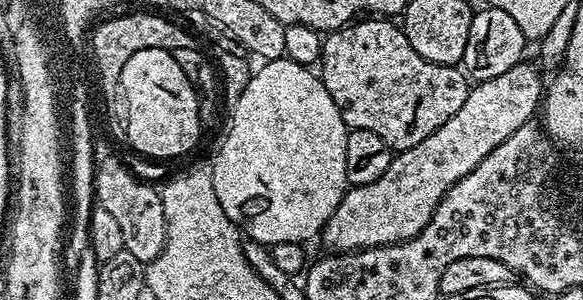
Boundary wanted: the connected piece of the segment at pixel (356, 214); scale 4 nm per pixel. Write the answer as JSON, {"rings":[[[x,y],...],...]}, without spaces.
{"rings":[[[523,62],[512,66],[510,70],[504,70],[504,74],[496,74],[496,78],[477,81],[471,87],[468,98],[464,98],[464,106],[460,106],[460,110],[456,110],[456,114],[452,114],[452,118],[448,118],[448,122],[440,126],[440,130],[428,134],[428,138],[424,138],[424,142],[416,142],[416,146],[401,149],[391,159],[388,170],[384,170],[380,178],[376,178],[376,182],[347,187],[340,206],[336,206],[320,233],[320,240],[330,247],[327,249],[341,254],[359,248],[379,248],[385,244],[411,240],[416,234],[420,234],[420,230],[428,226],[436,206],[440,206],[446,196],[446,191],[460,182],[460,178],[467,176],[481,160],[488,158],[488,154],[492,154],[492,150],[496,150],[500,142],[516,134],[520,126],[535,119],[536,111],[544,99],[543,73],[535,68],[529,62]]]}

